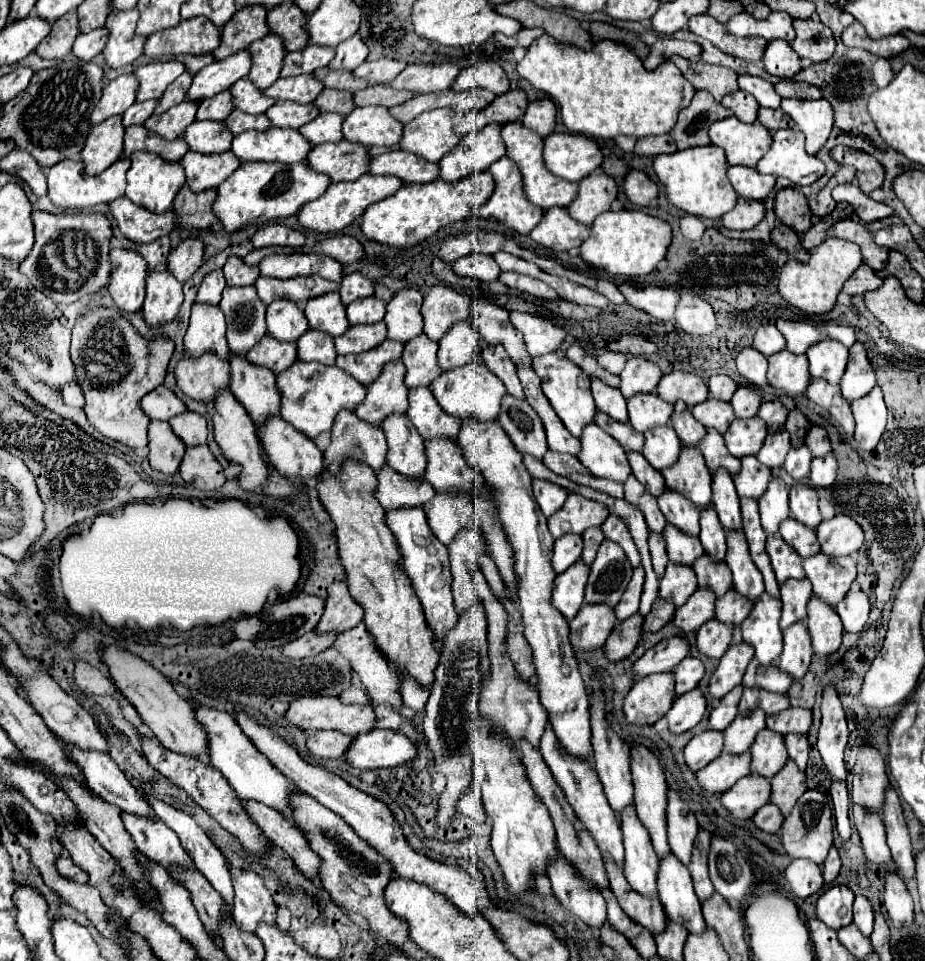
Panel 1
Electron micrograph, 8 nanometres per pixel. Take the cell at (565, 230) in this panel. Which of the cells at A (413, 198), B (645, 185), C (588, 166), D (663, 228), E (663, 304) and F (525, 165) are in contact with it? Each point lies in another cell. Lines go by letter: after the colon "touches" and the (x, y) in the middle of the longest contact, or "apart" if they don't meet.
A: apart
B: apart
C: apart
D: touches (586, 238)
E: apart
F: touches (555, 206)

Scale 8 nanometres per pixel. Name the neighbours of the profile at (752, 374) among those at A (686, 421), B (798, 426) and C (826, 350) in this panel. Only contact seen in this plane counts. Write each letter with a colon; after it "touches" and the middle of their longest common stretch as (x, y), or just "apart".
A: apart
B: apart
C: apart

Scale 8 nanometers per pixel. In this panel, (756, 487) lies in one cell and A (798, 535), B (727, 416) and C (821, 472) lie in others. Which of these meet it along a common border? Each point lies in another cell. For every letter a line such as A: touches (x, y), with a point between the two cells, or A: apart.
A: apart
B: apart
C: apart

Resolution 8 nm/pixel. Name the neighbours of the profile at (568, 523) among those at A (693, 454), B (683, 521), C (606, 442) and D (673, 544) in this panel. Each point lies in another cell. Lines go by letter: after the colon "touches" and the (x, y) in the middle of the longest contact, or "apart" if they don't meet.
A: apart
B: apart
C: apart
D: apart

